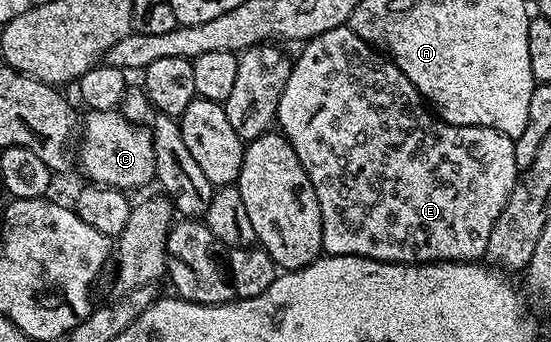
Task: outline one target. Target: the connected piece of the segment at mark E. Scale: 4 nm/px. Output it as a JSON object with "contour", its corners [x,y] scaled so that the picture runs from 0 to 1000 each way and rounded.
{"contour":[[[630,73],[601,85],[552,129],[546,164],[530,187],[525,234],[510,275],[503,310],[501,368],[508,392],[525,409],[532,444],[539,453],[572,553],[572,576],[583,614],[586,658],[586,705],[583,719],[590,746],[650,746],[661,757],[684,757],[690,769],[855,769],[871,760],[884,728],[884,693],[891,693],[891,670],[913,623],[913,599],[938,538],[942,509],[935,482],[935,436],[931,409],[920,404],[889,371],[828,371],[808,357],[791,333],[779,336],[771,325],[773,292],[746,249],[731,211],[721,199],[711,173],[690,146],[679,143],[657,120]]]}

